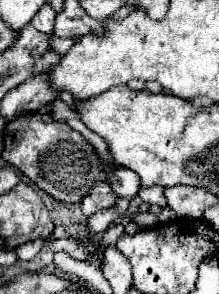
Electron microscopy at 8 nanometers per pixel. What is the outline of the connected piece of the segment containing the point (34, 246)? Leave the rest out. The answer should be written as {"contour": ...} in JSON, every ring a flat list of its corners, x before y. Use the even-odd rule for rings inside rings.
{"contour":[[38,239,38,241,34,241,34,243,16,247,16,255,18,255,18,259,22,259,22,261,30,261,30,259,36,257,36,253,40,251,40,247,42,247,42,241]]}

